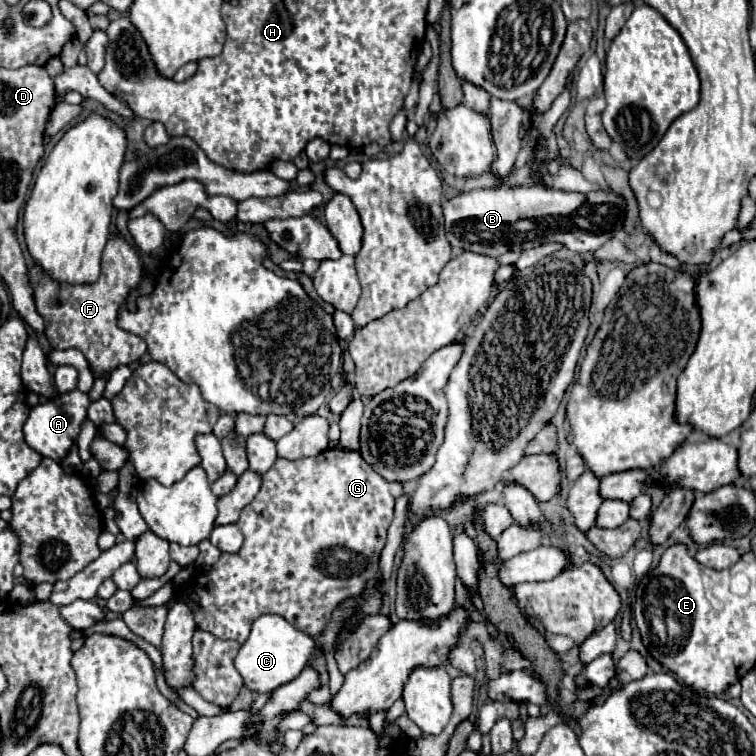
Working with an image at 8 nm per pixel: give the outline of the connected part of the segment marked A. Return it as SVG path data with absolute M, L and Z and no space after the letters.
M71 390L65 394L57 394L57 402L43 402L35 408L31 408L31 414L23 426L25 432L25 442L37 450L41 456L53 458L57 462L65 460L69 454L69 446L73 446L77 442L79 430L83 426L83 422L87 420L87 408L91 406L91 398L89 394L81 392L81 390Z

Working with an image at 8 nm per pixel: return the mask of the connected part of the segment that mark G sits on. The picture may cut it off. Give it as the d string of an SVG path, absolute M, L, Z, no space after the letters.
M327 448L325 452L313 456L313 458L301 458L301 460L285 460L285 458L277 458L273 468L263 476L263 484L259 494L255 496L255 500L251 504L247 504L241 510L241 518L237 522L237 526L241 528L245 542L241 546L239 552L235 554L223 554L219 562L213 564L213 568L205 574L195 574L193 580L187 584L189 590L199 594L199 606L195 606L193 602L189 602L189 606L195 612L195 622L201 630L207 630L211 634L215 634L217 638L223 640L237 640L237 642L245 642L251 630L251 624L263 616L263 614L281 614L283 618L287 618L295 628L299 628L301 632L309 634L309 636L317 636L325 624L331 618L331 612L349 596L357 596L365 590L367 584L373 582L373 578L377 576L377 564L379 564L379 556L381 550L385 548L387 542L387 528L393 520L393 504L397 500L397 496L403 494L403 484L401 482L389 482L385 478L381 478L381 474L377 474L363 458L361 452L351 452L351 450L343 450L343 448Z

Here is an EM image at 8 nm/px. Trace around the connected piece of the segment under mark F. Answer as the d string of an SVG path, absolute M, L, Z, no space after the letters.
M111 236L105 250L103 250L103 266L101 276L95 284L85 286L71 286L71 284L59 284L53 282L41 268L33 268L29 272L29 278L35 288L35 304L37 312L43 316L47 326L47 340L51 348L65 350L65 348L77 348L85 354L93 374L105 374L115 370L117 366L131 364L139 360L147 346L145 342L125 332L117 326L117 310L129 296L129 290L139 284L141 280L141 262L133 246L129 246L123 238Z

